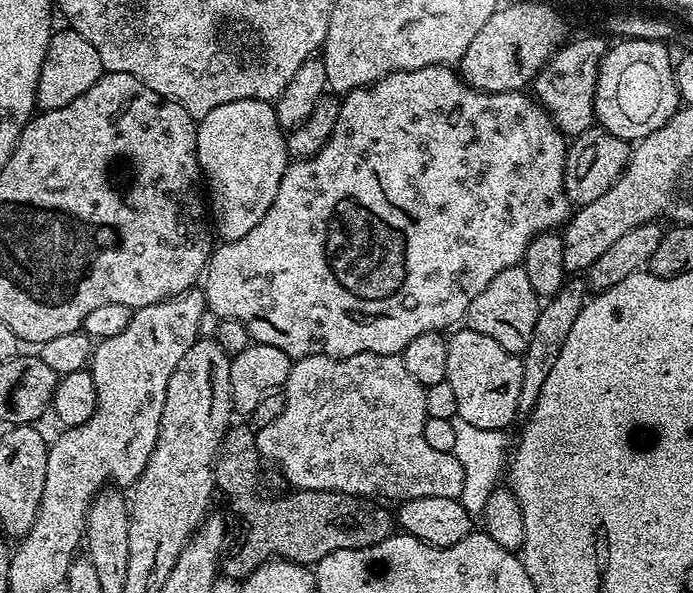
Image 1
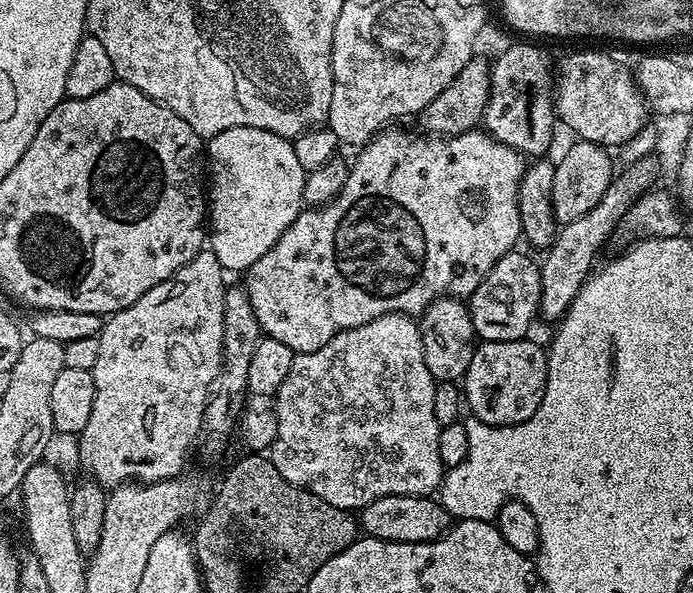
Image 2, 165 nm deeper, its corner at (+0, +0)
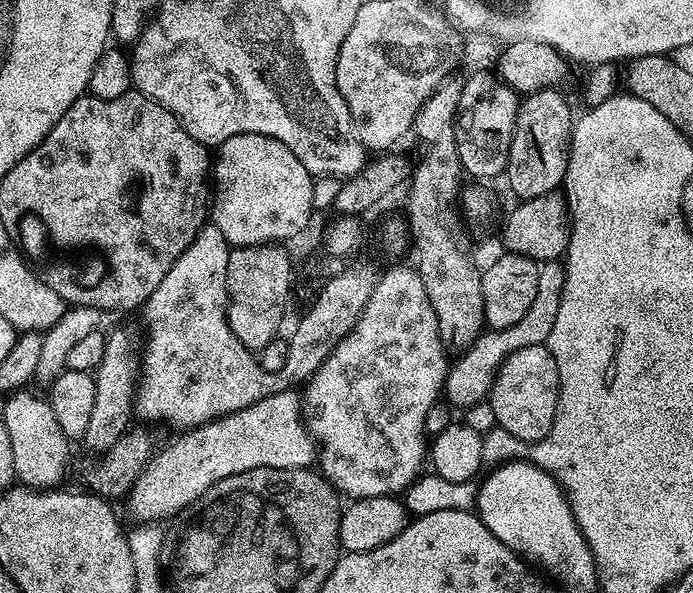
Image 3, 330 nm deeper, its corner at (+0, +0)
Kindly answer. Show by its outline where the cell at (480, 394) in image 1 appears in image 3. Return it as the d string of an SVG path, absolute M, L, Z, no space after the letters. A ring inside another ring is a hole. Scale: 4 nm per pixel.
M531 344L514 350L505 357L492 379L492 390L486 397L486 404L492 407L492 416L499 427L514 438L525 442L540 440L550 430L558 406L560 379L554 354L543 344Z

